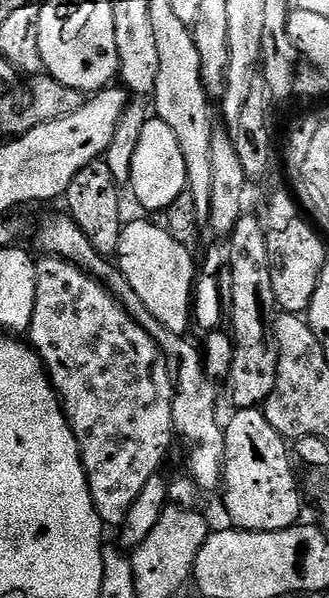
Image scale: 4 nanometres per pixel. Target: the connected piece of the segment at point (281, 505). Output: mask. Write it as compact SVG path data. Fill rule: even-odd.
M242 407L231 412L224 428L224 511L232 518L231 526L242 531L277 531L297 526L300 515L300 487L296 484L296 475L292 472L293 460L290 447L284 436L279 435L266 421L263 410L255 407Z

